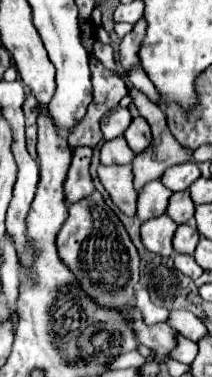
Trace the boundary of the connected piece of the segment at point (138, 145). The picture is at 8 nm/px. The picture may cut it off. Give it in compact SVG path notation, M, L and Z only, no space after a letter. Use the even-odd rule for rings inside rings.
M142 116L132 118L128 130L124 132L124 138L126 138L128 146L130 146L136 154L142 152L142 150L146 150L148 144L150 144L150 140L152 140L152 134L150 134L150 126L148 126L148 122L146 122Z

